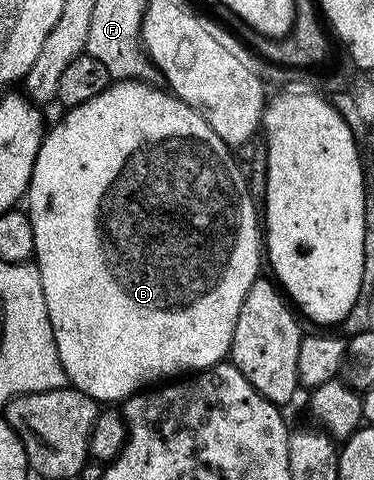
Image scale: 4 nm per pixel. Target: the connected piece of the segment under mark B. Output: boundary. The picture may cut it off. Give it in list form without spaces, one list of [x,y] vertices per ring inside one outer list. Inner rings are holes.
[[[140,79],[117,80],[109,84],[106,90],[102,90],[102,94],[98,94],[98,98],[90,98],[90,102],[82,102],[82,106],[74,106],[67,109],[63,115],[64,117],[53,128],[51,125],[47,129],[44,141],[40,143],[32,177],[28,183],[26,193],[26,204],[28,200],[28,205],[26,205],[26,211],[34,230],[34,246],[36,247],[34,263],[42,278],[42,290],[46,294],[46,310],[50,314],[50,326],[54,330],[54,342],[58,350],[58,358],[60,359],[60,365],[64,367],[68,375],[68,384],[77,388],[80,392],[85,392],[89,398],[97,402],[103,402],[103,400],[108,400],[104,402],[116,402],[112,400],[123,402],[128,397],[135,396],[137,392],[155,385],[157,382],[164,382],[169,378],[179,377],[181,374],[203,372],[204,369],[212,368],[216,364],[221,363],[232,351],[234,326],[238,322],[238,314],[242,310],[242,302],[246,298],[246,290],[250,290],[250,286],[261,275],[260,260],[262,264],[262,224],[258,219],[258,204],[257,201],[256,204],[252,201],[252,192],[248,189],[247,182],[244,181],[244,172],[236,165],[236,160],[232,157],[233,149],[229,145],[224,144],[222,138],[218,138],[218,134],[214,134],[214,130],[210,130],[210,126],[190,105],[182,102],[177,96],[172,95],[171,91],[165,90],[163,87],[144,83]]]

